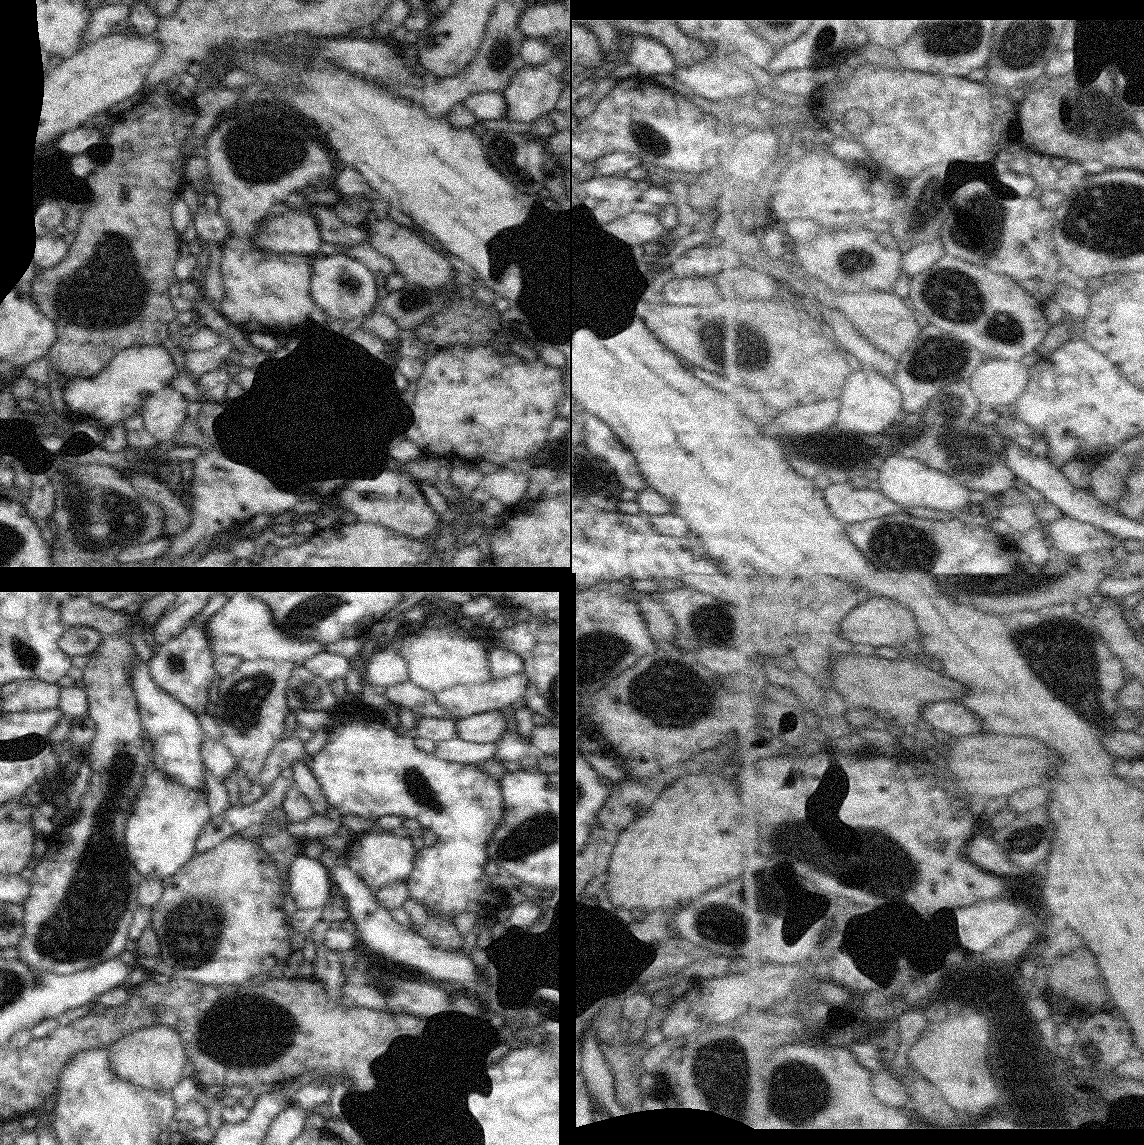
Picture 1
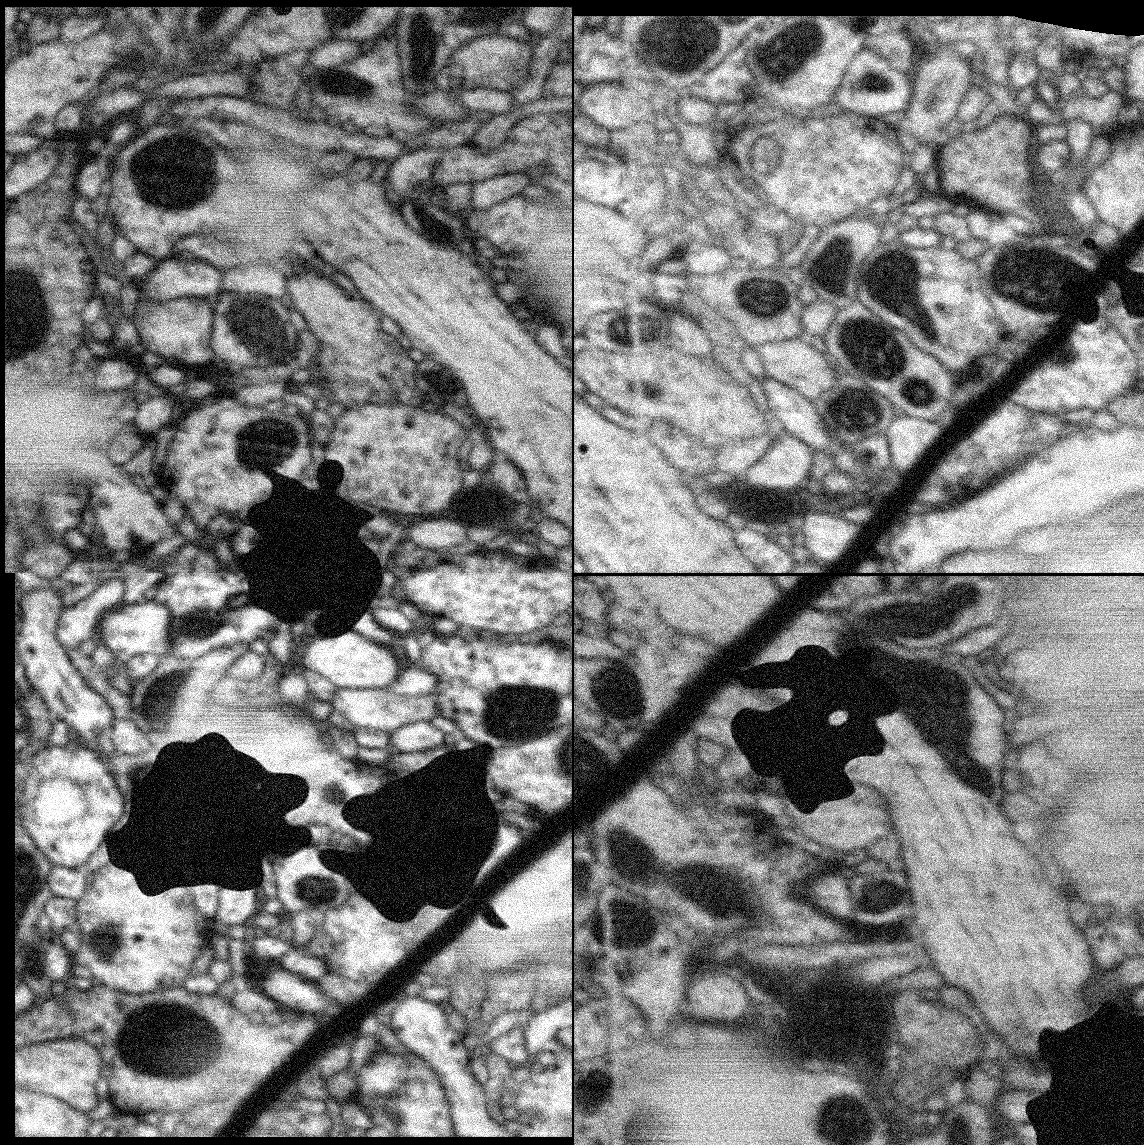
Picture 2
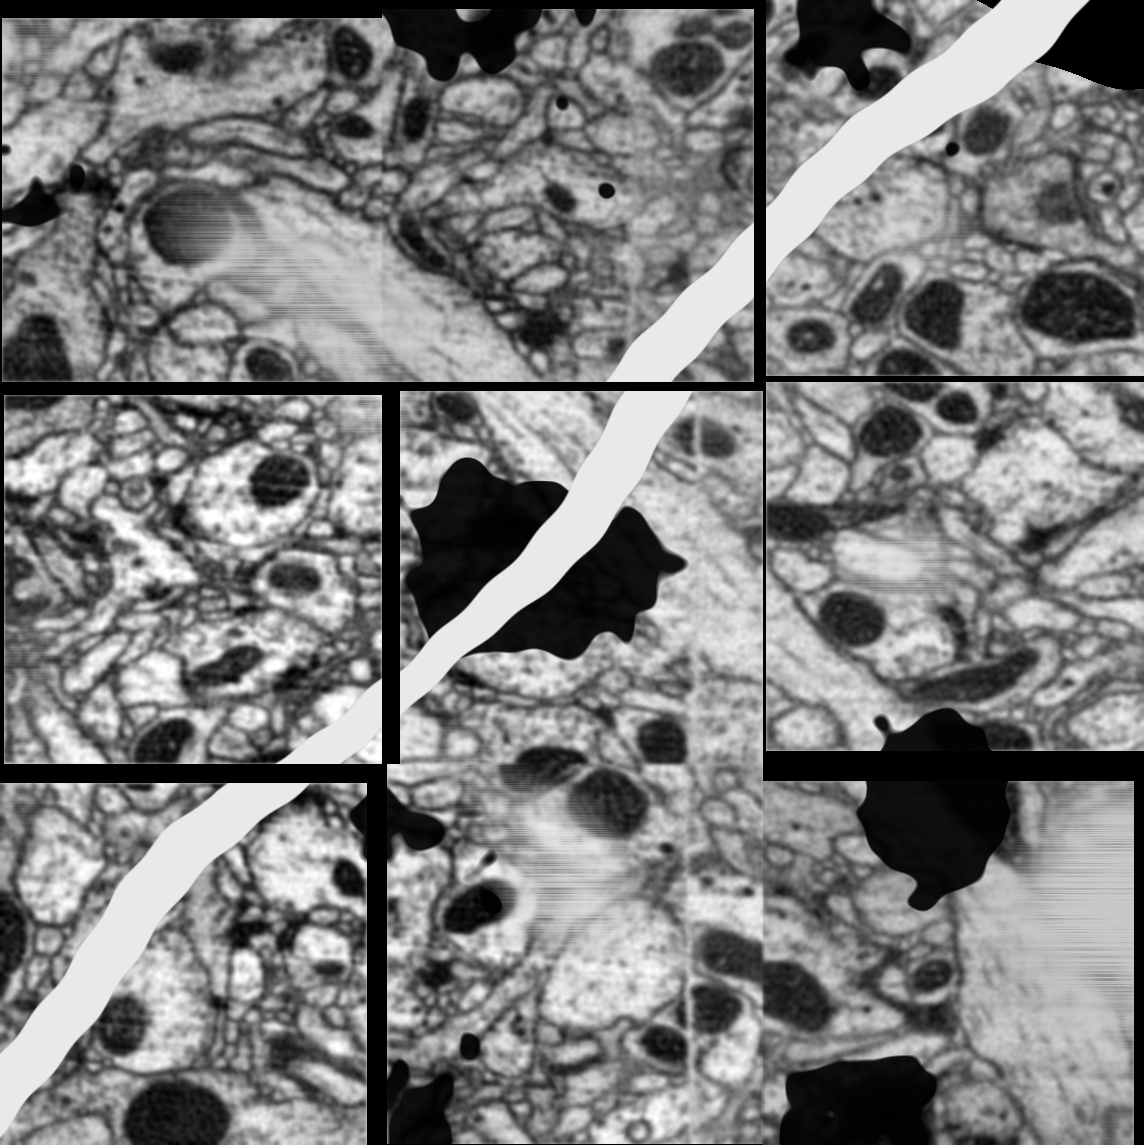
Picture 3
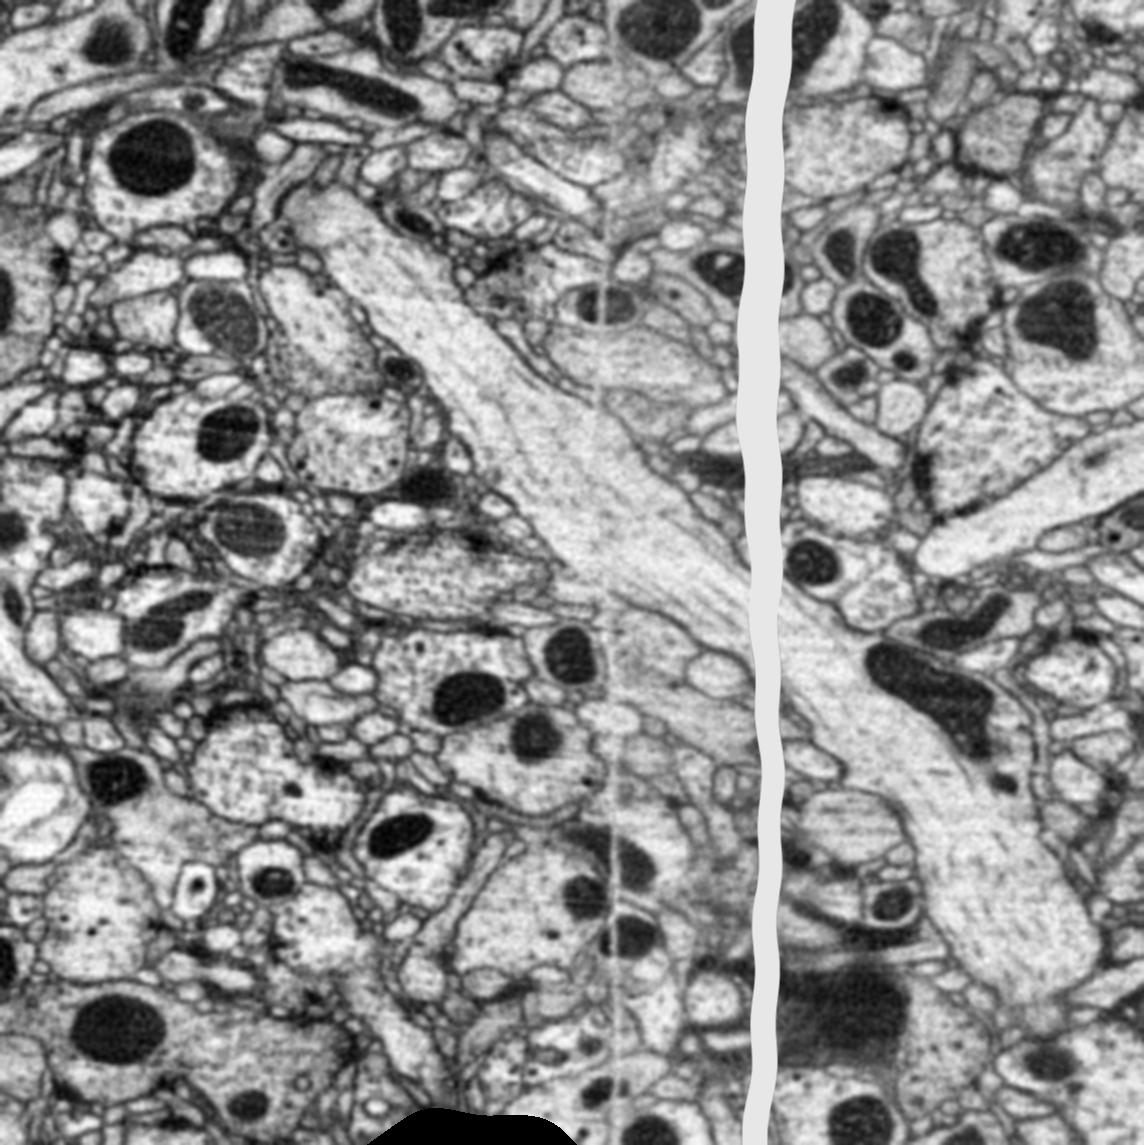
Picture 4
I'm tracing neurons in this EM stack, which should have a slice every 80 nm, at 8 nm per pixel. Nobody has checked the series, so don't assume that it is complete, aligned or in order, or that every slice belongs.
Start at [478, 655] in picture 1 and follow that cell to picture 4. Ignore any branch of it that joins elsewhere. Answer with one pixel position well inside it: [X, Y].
[302, 656]

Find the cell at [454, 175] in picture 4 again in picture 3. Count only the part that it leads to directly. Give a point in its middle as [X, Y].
[509, 217]

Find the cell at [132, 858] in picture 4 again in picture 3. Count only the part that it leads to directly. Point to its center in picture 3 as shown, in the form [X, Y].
[209, 922]

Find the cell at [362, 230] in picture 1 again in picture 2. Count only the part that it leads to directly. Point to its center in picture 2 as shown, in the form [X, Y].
[204, 248]

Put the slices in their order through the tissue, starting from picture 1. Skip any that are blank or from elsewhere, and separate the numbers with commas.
1, 3, 2, 4

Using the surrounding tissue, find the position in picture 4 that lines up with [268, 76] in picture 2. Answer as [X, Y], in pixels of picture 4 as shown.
[248, 67]

